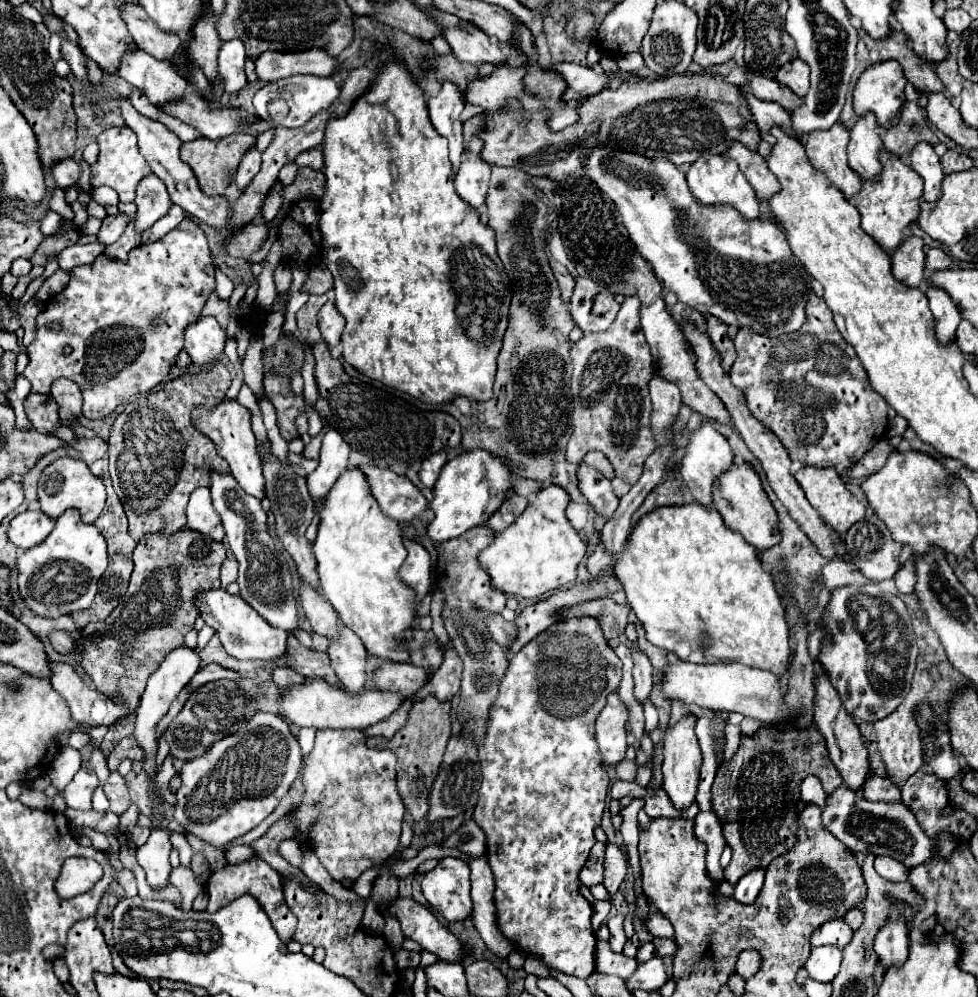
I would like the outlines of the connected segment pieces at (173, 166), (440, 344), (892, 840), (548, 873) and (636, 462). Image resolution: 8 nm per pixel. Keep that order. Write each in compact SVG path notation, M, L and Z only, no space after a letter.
M129 99L121 101L121 111L123 111L123 119L127 121L127 125L133 129L133 133L139 137L139 151L145 157L145 161L149 163L151 171L165 183L169 197L175 205L179 205L181 209L185 209L189 215L193 215L195 219L215 227L217 231L221 231L227 225L229 219L229 201L225 197L217 197L217 195L205 195L199 189L199 183L195 179L195 173L179 159L179 147L181 141L175 133L171 133L163 123L153 121L149 117L143 117L141 113L135 111L135 107L131 105Z
M391 59L381 67L379 75L375 77L373 87L361 95L351 111L341 119L331 119L325 129L325 143L323 143L323 155L325 155L325 195L321 203L321 219L319 229L323 235L321 243L321 259L333 273L333 291L335 291L335 307L345 319L345 329L341 335L343 343L343 361L355 367L359 373L367 375L369 379L375 379L387 387L399 389L415 399L421 399L423 403L431 405L447 405L457 395L469 397L473 401L487 401L493 397L493 379L497 371L497 355L501 351L503 335L509 325L509 303L511 303L511 281L505 277L503 263L497 255L495 247L495 233L481 225L479 215L471 211L463 199L455 193L453 187L453 173L451 173L451 161L447 153L447 139L437 135L433 129L429 117L427 117L427 105L421 87L411 79L411 75L405 71L405 67Z
M839 787L831 797L827 797L827 807L823 811L823 825L833 831L833 835L845 843L853 853L873 853L873 855L889 855L897 861L901 861L905 867L913 869L921 863L925 863L933 851L937 849L939 855L947 857L955 851L957 841L943 833L939 839L929 839L923 829L919 827L915 815L903 805L893 803L869 803L863 797L857 797L847 787Z
M597 619L555 623L513 655L497 703L489 711L485 743L479 747L483 781L473 819L487 835L487 861L497 883L497 923L517 949L579 979L593 975L597 943L589 921L593 909L579 893L579 871L595 843L593 831L601 823L609 787L595 741L595 719L619 681L621 661L603 639Z
M625 297L625 301L623 301L623 305L621 305L621 309L619 309L619 313L617 313L617 317L613 321L613 325L607 331L603 331L603 333L587 333L587 335L583 335L571 347L571 361L573 361L573 379L571 379L571 393L573 393L573 417L571 417L573 419L573 435L571 435L571 439L567 443L567 449L565 449L565 459L569 463L579 463L579 457L583 457L589 451L601 451L601 453L605 453L607 459L615 467L615 475L621 477L623 481L631 483L631 485L637 483L637 479L641 477L645 459L655 451L655 447L653 447L653 433L649 431L649 415L653 411L653 405L651 405L651 399L649 399L649 381L655 375L655 367L653 367L653 357L651 357L649 345L647 345L645 335L643 335L641 325L639 325L639 305L641 305L641 301L637 297Z

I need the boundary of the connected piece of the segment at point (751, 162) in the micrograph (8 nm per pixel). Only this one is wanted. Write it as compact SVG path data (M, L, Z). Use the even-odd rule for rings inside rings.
M733 143L723 155L739 163L739 169L745 173L745 177L751 183L751 187L755 189L755 195L759 201L769 201L769 195L777 195L777 191L781 191L777 177L773 173L769 173L767 161L759 153L749 151L741 143Z

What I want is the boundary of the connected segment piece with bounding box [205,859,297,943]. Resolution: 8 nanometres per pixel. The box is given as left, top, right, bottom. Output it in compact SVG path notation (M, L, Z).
M251 859L251 861L239 863L239 865L225 865L221 871L215 871L209 877L209 881L205 885L205 891L209 893L209 907L207 907L209 911L217 911L219 907L225 907L225 903L231 903L233 899L237 899L245 893L251 893L251 897L255 897L261 903L261 907L265 909L265 913L269 915L271 925L277 931L277 935L285 943L293 937L297 919L285 903L283 889L281 889L281 875L269 863L265 863L263 859Z

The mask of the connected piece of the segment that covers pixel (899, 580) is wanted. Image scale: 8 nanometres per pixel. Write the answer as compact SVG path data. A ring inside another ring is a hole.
M911 555L905 563L903 563L903 567L901 567L901 571L897 571L897 575L895 575L895 585L897 585L897 591L899 593L913 593L913 587L915 587L915 567L913 567L913 559L917 559L917 555Z

